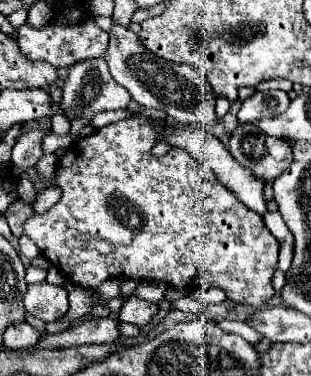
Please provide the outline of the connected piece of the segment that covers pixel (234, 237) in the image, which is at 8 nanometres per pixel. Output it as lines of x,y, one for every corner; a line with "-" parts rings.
135,115
80,138
75,153
71,147
69,153
59,159
57,171
49,179
51,187
61,189
61,199
45,215
33,215
25,223
25,235
71,283
91,293
95,301
91,317
95,319
111,313
97,293
99,285
109,277
165,281
185,291
195,287
221,287
227,291
227,299
245,305
263,305
275,293
271,277
277,269
279,243
275,243
275,237
267,231
263,217
247,209
215,173
195,161
193,155
183,149
171,149
165,157
153,157
151,149
159,143
157,125
155,119

